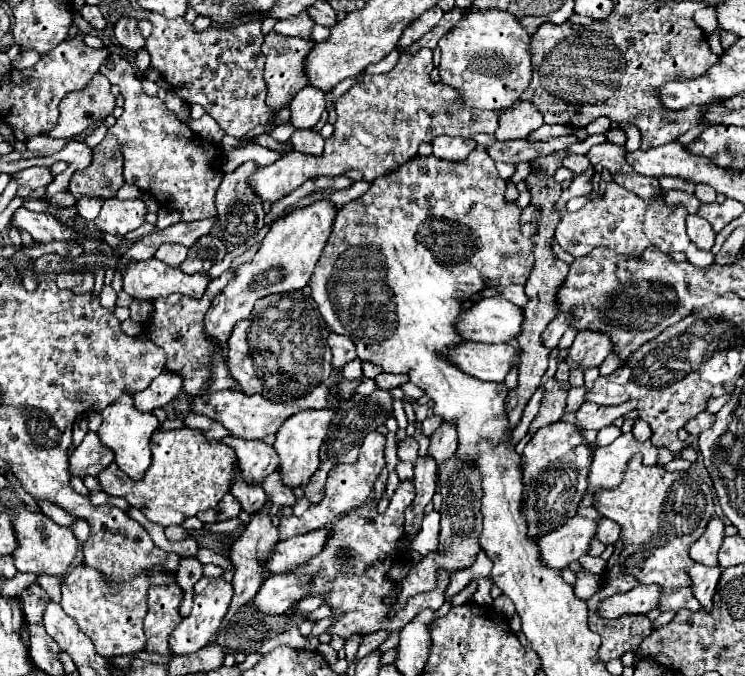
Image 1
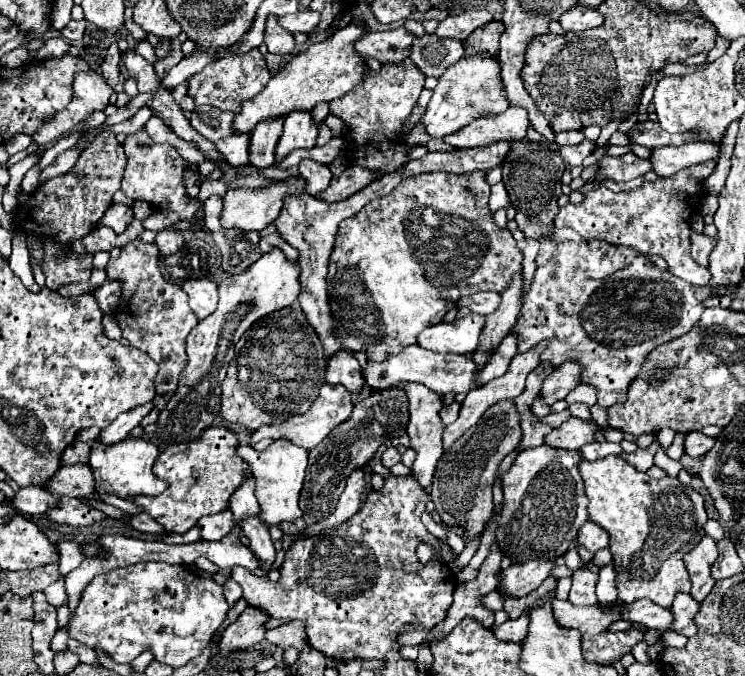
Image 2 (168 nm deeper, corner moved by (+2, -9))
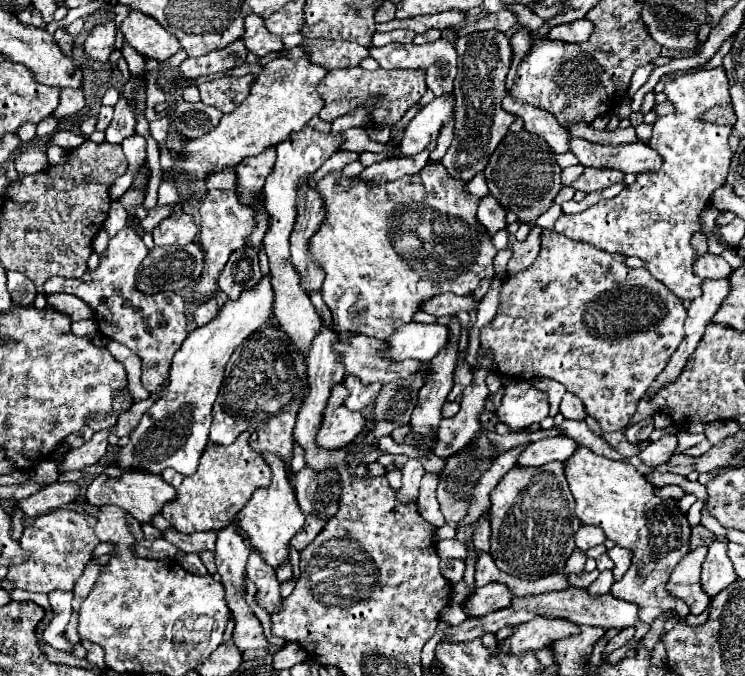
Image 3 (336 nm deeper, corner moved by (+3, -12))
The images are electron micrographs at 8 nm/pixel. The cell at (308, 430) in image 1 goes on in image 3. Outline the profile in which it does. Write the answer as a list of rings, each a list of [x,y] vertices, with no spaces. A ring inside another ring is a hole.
[[[264,454],[264,460],[272,468],[272,484],[268,488],[258,488],[236,518],[238,518],[238,526],[244,530],[246,538],[250,540],[250,546],[256,552],[260,552],[266,564],[270,564],[276,570],[278,566],[288,562],[290,540],[304,526],[304,514],[300,512],[300,506],[296,502],[294,486],[284,468],[284,462],[274,454]]]

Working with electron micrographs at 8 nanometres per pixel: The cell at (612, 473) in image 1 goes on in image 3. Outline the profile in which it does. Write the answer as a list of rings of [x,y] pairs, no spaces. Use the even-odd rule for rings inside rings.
[[[662,436],[660,440],[656,440],[644,448],[644,452],[640,452],[640,458],[646,466],[654,468],[658,464],[668,462],[676,454],[676,446],[678,446],[676,436]]]

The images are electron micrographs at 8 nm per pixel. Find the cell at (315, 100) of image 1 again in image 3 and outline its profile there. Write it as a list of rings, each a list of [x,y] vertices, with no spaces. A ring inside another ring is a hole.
[[[304,126],[300,132],[292,132],[292,136],[276,146],[278,158],[274,164],[274,170],[266,178],[264,184],[264,208],[270,216],[270,226],[264,236],[264,252],[270,262],[270,274],[272,274],[272,290],[274,290],[274,316],[278,318],[280,328],[284,334],[292,340],[294,348],[308,356],[312,348],[314,336],[322,328],[322,320],[316,314],[310,298],[300,288],[300,276],[290,264],[290,232],[296,222],[296,194],[298,188],[308,184],[310,176],[334,154],[340,150],[340,136],[336,132],[320,132],[310,126]]]

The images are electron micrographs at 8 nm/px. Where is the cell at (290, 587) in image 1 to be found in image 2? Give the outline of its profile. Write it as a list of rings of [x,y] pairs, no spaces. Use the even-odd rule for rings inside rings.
[[[247,605],[245,611],[237,617],[237,621],[233,621],[227,631],[223,631],[221,643],[219,643],[219,653],[223,657],[227,657],[231,651],[237,649],[249,649],[251,645],[259,643],[265,639],[265,621],[271,619],[263,609]]]

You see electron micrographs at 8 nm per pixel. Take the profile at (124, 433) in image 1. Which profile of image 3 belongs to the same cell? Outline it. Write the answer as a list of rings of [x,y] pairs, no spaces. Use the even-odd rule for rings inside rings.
[[[126,472],[122,478],[108,478],[106,476],[98,476],[96,480],[92,480],[92,484],[88,486],[86,498],[92,506],[104,506],[104,504],[116,504],[124,510],[128,510],[140,524],[148,524],[152,520],[152,516],[160,514],[162,506],[172,502],[172,498],[176,498],[176,490],[166,484],[160,476],[152,476],[152,474],[144,474],[144,472]]]

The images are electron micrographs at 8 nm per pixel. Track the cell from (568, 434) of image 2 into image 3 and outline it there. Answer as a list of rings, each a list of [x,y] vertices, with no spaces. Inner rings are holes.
[[[568,436],[538,440],[522,450],[522,454],[518,456],[518,466],[540,468],[540,466],[544,466],[548,462],[556,462],[556,460],[566,462],[568,456],[572,456],[572,452],[576,450],[576,446],[578,444]]]

